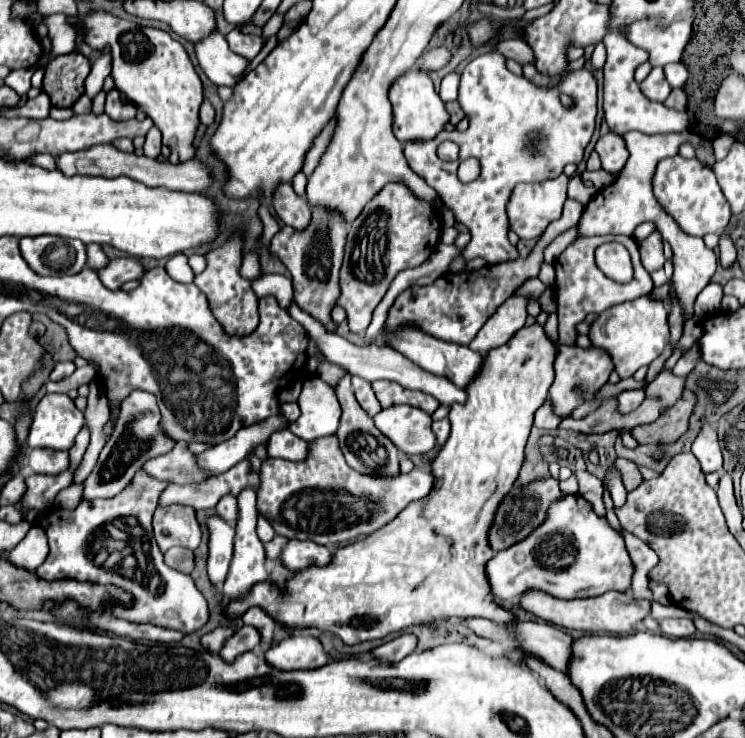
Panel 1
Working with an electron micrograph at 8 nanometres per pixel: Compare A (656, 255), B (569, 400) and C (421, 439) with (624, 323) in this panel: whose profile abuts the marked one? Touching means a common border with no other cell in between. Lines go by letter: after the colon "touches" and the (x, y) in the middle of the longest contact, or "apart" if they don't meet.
A: apart
B: touches (607, 353)
C: apart

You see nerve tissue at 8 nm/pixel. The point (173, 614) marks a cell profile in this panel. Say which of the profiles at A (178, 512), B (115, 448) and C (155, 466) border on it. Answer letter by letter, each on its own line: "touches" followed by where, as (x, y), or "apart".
A: touches (158, 545)
B: touches (118, 493)
C: touches (155, 477)

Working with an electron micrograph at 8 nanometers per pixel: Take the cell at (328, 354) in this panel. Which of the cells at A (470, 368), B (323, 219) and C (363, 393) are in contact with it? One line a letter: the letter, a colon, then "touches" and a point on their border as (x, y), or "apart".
A: touches (423, 368)
B: touches (312, 315)
C: touches (361, 377)

